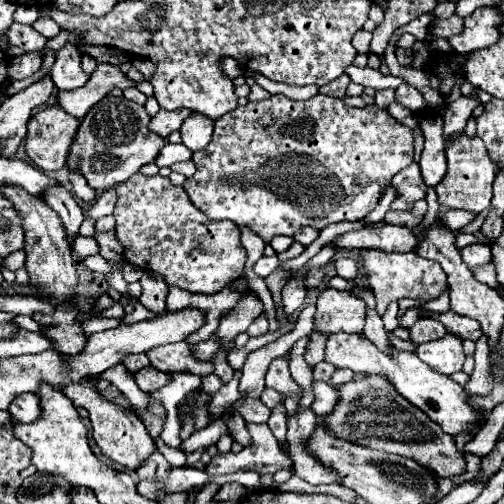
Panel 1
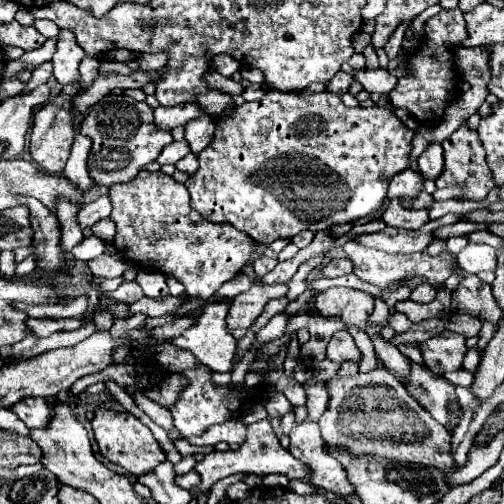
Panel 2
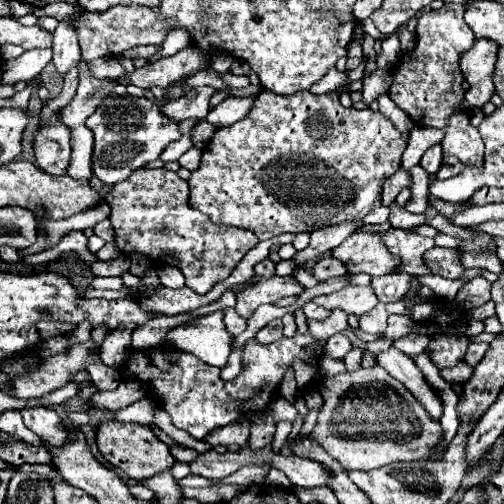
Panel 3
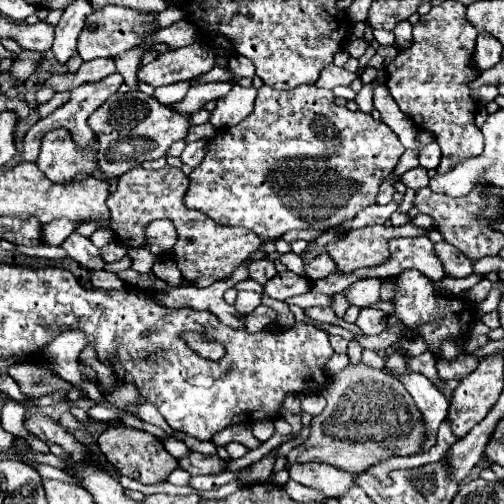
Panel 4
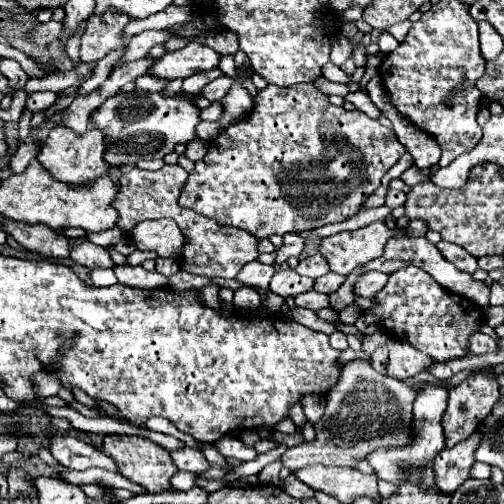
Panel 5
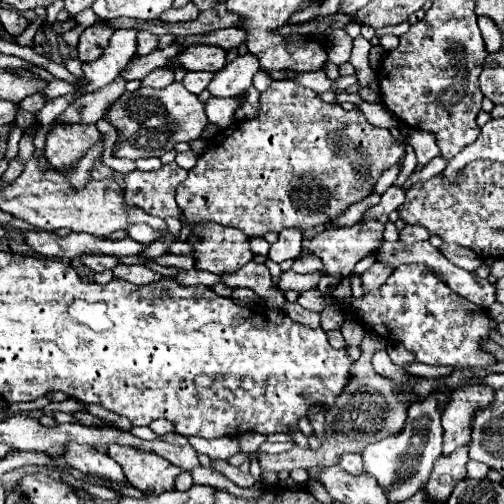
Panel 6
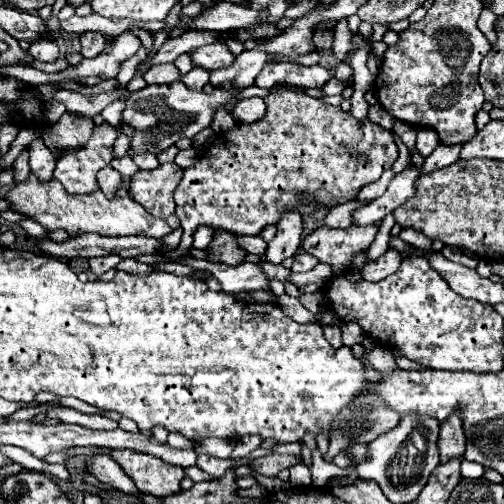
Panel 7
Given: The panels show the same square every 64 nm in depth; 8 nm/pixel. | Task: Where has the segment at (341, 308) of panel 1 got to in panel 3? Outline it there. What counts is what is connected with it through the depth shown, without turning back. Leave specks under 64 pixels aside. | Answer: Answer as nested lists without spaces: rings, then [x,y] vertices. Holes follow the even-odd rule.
[[[348,286],[340,292],[334,292],[334,294],[316,296],[316,298],[312,298],[312,302],[320,304],[328,310],[342,308],[346,314],[362,316],[364,312],[372,310],[378,304],[378,298],[376,298],[372,286]]]

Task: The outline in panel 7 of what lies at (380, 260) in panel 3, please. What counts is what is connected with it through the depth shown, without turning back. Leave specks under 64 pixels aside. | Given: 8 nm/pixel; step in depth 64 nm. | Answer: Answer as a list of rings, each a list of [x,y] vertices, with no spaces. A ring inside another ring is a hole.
[[[350,226],[350,228],[318,228],[308,234],[302,242],[304,252],[316,256],[320,262],[334,266],[334,274],[346,272],[350,266],[350,256],[366,250],[378,226]]]

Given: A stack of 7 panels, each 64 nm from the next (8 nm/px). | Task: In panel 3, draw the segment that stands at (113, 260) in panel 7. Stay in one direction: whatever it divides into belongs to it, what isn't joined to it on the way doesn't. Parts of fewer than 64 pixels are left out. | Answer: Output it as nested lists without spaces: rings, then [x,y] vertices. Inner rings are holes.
[[[70,232],[68,236],[64,236],[64,240],[60,240],[58,246],[54,246],[54,252],[56,254],[72,252],[86,266],[92,266],[94,262],[98,262],[96,254],[90,252],[90,248],[88,248],[88,238],[82,232]]]

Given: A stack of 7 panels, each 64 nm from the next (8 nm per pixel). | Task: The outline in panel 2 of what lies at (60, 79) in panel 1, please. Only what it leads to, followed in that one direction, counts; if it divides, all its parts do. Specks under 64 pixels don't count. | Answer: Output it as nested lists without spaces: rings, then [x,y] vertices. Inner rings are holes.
[[[60,30],[58,44],[56,44],[56,54],[52,58],[56,80],[60,84],[80,82],[78,64],[84,56],[86,56],[84,50],[76,44],[76,36],[72,36],[72,32],[68,32],[68,30]]]

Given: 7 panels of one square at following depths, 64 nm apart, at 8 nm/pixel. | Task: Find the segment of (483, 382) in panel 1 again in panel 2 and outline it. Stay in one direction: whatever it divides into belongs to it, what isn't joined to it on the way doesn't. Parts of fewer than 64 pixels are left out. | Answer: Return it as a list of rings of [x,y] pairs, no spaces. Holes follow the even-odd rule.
[[[484,320],[482,322],[482,330],[480,330],[480,342],[478,342],[478,348],[480,350],[484,350],[486,348],[486,344],[490,342],[490,338],[494,336],[494,330],[498,328],[498,324],[494,324],[492,326],[492,322],[490,320]]]

